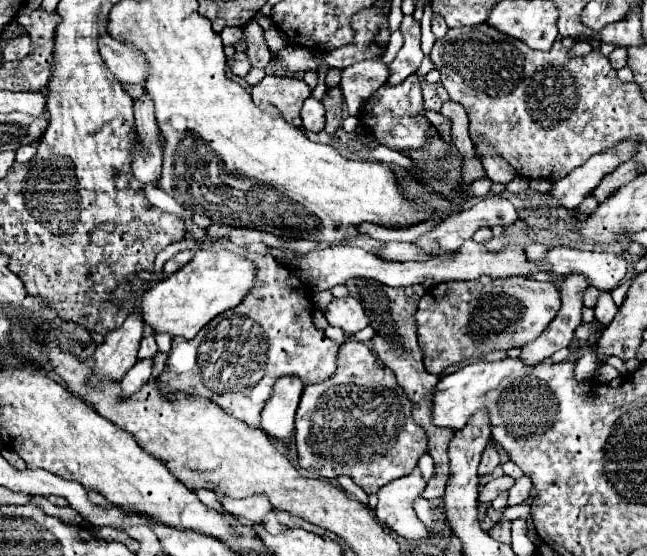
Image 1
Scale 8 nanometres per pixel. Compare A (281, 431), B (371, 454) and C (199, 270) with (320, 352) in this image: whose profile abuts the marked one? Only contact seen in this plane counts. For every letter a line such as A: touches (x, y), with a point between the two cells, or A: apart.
A: touches (272, 391)
B: touches (331, 374)
C: touches (230, 307)

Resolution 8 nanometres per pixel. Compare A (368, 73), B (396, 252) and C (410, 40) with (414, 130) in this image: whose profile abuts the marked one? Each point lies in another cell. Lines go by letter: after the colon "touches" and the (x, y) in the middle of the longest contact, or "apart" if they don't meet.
A: touches (369, 96)
B: apart
C: touches (403, 80)

